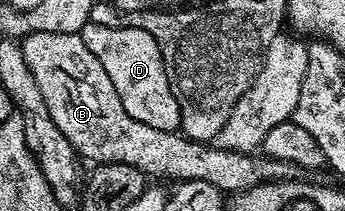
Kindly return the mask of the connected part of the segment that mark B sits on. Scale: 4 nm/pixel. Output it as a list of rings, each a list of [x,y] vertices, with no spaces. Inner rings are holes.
[[[34,33],[26,36],[19,41],[22,54],[26,58],[26,66],[30,66],[30,74],[34,74],[34,82],[38,82],[38,91],[42,94],[42,99],[46,102],[46,110],[50,110],[50,118],[54,118],[54,126],[58,126],[58,130],[62,130],[62,134],[66,134],[70,145],[76,151],[76,155],[81,161],[89,160],[89,165],[98,164],[125,164],[126,166],[134,166],[134,170],[138,170],[145,178],[152,176],[169,176],[172,182],[183,182],[186,180],[201,180],[202,182],[210,182],[210,186],[218,186],[218,190],[225,194],[235,194],[237,192],[245,192],[247,188],[253,188],[259,184],[274,184],[277,180],[290,180],[297,175],[297,168],[293,164],[286,162],[278,162],[274,158],[263,154],[253,154],[250,152],[227,152],[219,146],[209,146],[204,142],[193,142],[179,131],[163,132],[162,130],[154,130],[154,126],[146,126],[142,122],[138,122],[138,118],[130,118],[126,114],[126,106],[122,106],[122,98],[118,98],[118,90],[114,90],[114,82],[110,82],[110,74],[106,74],[106,70],[102,70],[102,62],[98,62],[98,58],[94,58],[94,54],[90,54],[90,50],[86,46],[86,42],[82,42],[80,33]]]

